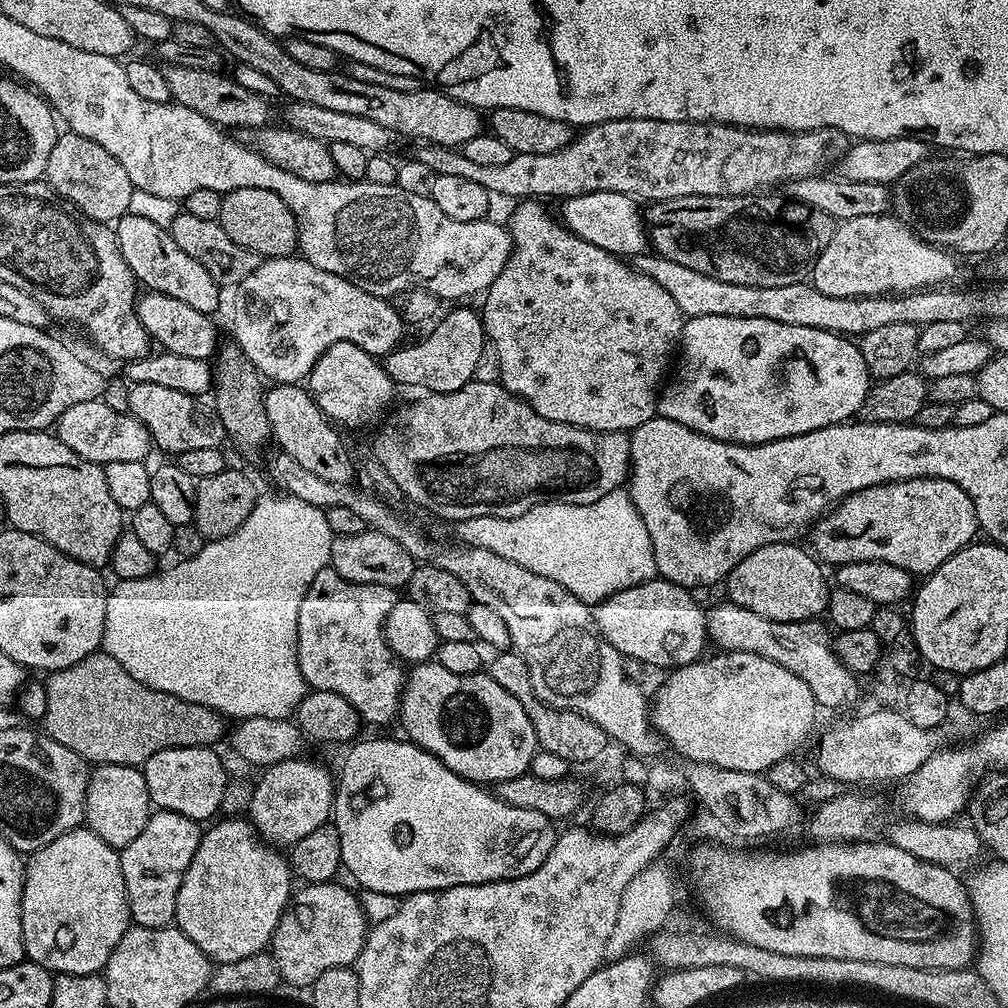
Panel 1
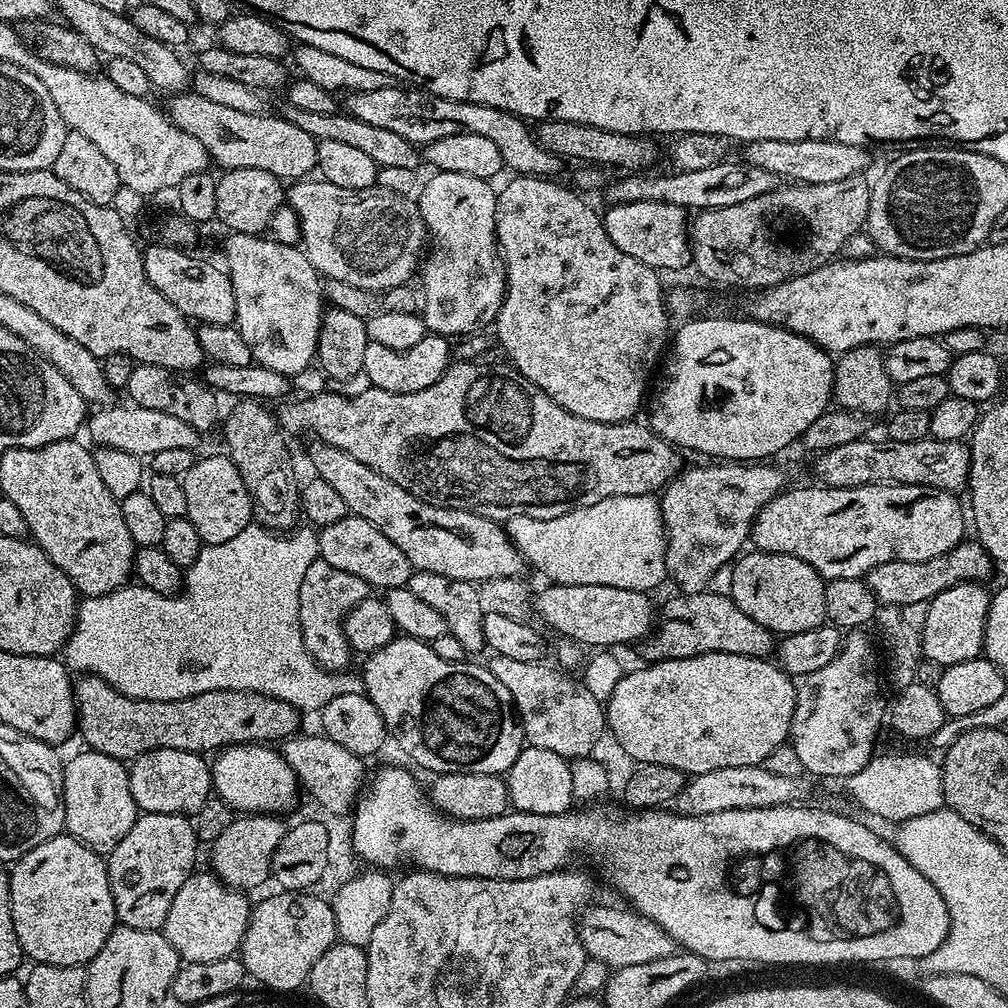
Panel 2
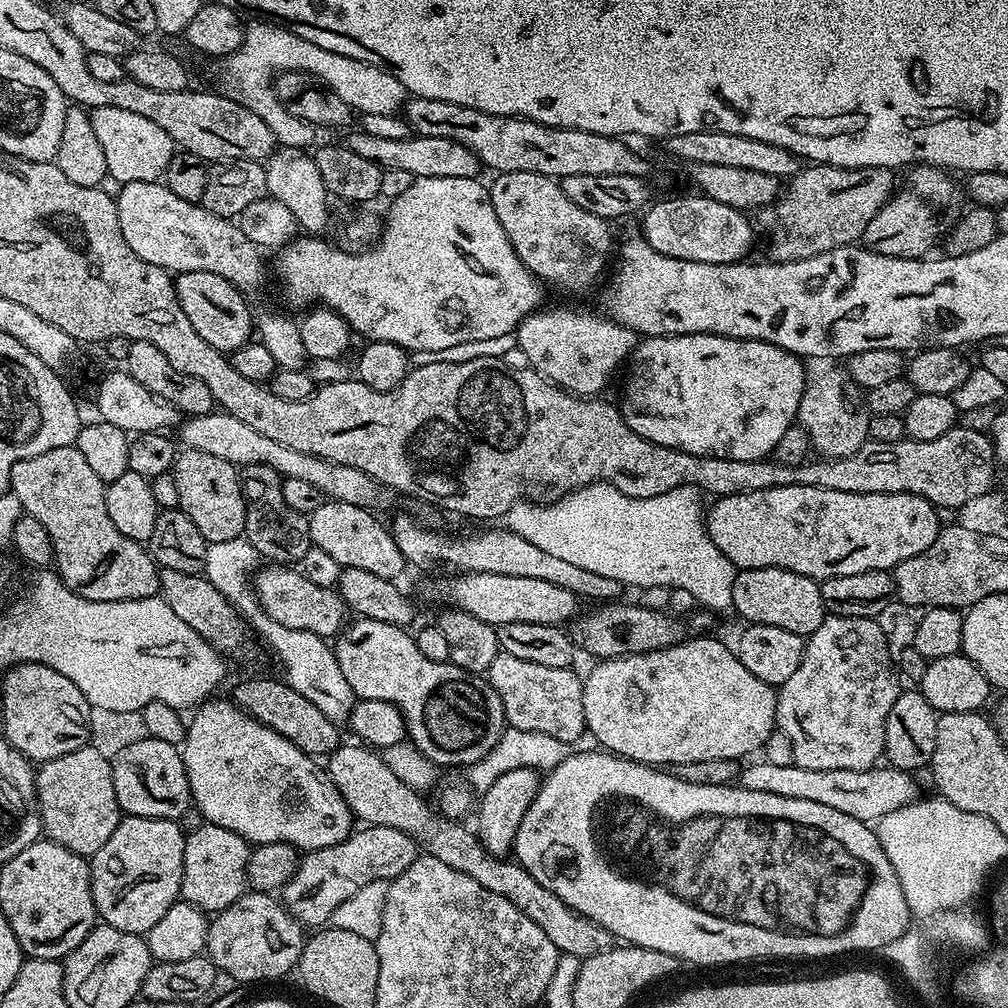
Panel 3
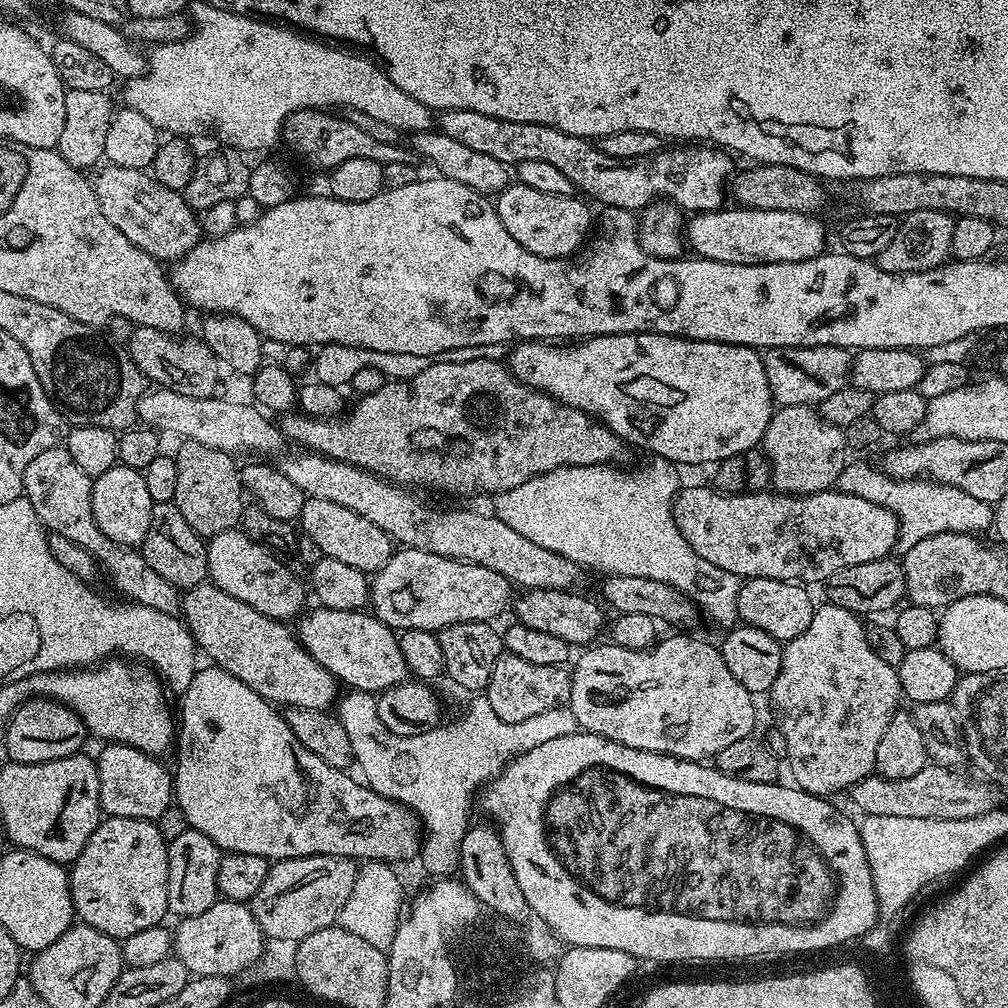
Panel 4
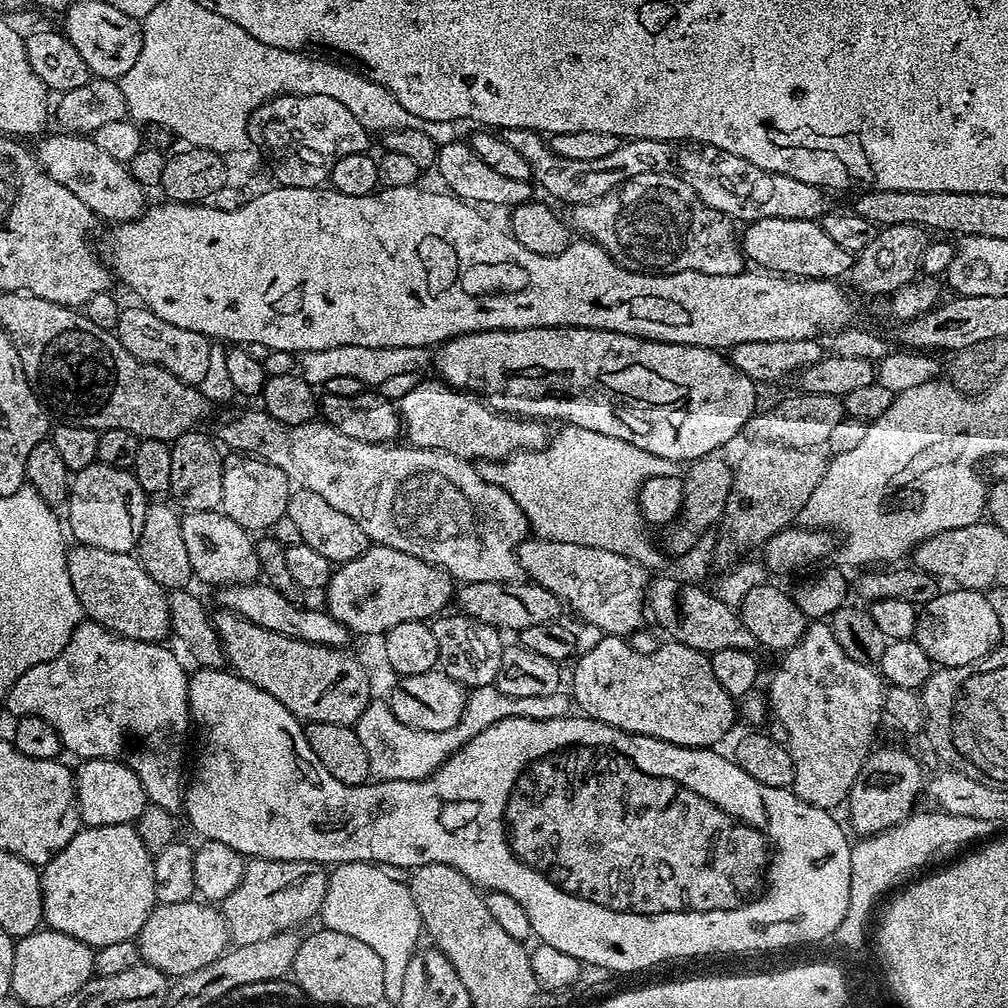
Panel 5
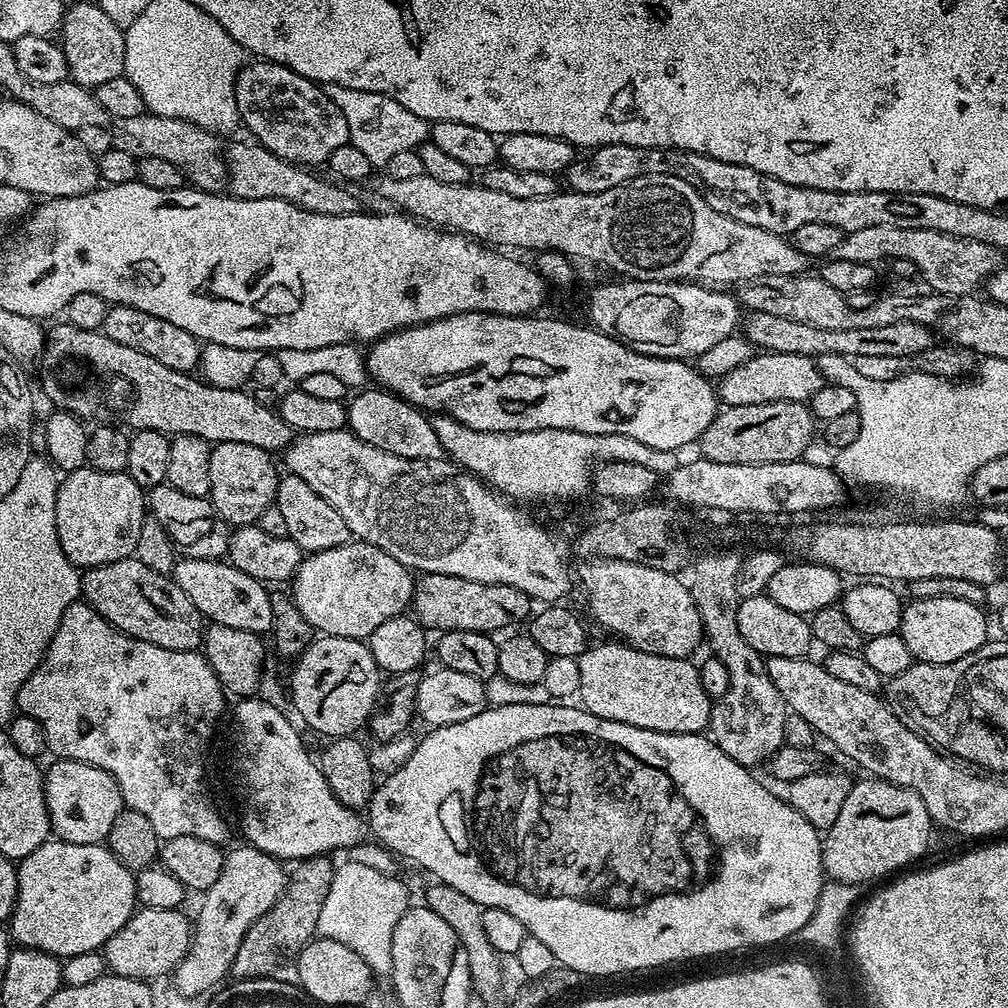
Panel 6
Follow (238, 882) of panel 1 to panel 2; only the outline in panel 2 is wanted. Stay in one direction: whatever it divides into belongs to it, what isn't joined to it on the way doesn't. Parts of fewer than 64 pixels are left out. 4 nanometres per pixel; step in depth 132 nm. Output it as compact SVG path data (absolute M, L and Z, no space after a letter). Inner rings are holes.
M193 871L188 880L182 882L182 890L174 894L174 903L162 929L166 942L174 946L181 961L189 964L218 962L218 958L236 956L250 915L250 903L243 891L229 888L211 871L200 871Z

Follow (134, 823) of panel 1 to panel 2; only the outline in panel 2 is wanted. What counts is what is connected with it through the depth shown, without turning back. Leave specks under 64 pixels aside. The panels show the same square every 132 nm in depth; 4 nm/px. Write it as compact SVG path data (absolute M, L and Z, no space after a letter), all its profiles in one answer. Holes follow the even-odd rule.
M83 750L63 765L64 827L67 835L81 840L88 848L107 854L130 834L138 815L130 794L130 778L125 761L115 760L101 752Z

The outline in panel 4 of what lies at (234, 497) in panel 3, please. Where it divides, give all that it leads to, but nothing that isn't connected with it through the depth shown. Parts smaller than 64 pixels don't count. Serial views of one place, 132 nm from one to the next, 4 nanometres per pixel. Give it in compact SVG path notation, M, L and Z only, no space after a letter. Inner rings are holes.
M184 440L181 445L181 448L175 449L174 452L178 466L178 490L174 503L178 506L178 510L182 510L186 522L190 522L190 526L194 526L194 530L205 538L236 528L244 515L246 493L243 484L240 483L240 468L232 461L235 459L229 453L218 450L214 446L202 446L202 442Z

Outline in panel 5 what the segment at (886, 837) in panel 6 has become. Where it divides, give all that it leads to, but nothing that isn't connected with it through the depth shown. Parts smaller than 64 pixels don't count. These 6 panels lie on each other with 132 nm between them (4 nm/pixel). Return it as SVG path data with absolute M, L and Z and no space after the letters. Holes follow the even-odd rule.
M878 748L869 751L858 778L854 778L854 786L848 791L846 809L852 819L851 831L856 831L855 835L860 838L900 824L912 815L917 807L916 799L922 796L926 784L926 775L919 762L906 749Z

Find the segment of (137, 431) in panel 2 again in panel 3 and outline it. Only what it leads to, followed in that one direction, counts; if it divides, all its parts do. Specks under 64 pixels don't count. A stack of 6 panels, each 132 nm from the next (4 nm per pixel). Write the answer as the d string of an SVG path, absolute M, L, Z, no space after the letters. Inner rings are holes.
M213 410L205 416L191 416L179 425L178 440L184 448L202 450L202 454L214 454L214 458L222 458L237 466L246 464L265 464L284 478L299 478L318 486L318 490L329 500L350 502L350 506L375 509L380 500L382 486L370 474L362 474L362 470L354 470L354 466L342 466L338 462L330 462L318 458L314 454L302 454L299 450L290 450L290 446L282 446L263 434L258 434L246 422L234 418L223 410Z

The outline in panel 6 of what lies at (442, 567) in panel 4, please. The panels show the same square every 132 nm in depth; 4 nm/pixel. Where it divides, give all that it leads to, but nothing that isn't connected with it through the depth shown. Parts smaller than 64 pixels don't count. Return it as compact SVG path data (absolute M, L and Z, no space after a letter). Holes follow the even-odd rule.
M356 540L334 546L330 550L305 555L290 581L292 601L298 606L298 610L302 610L302 618L310 622L312 629L325 636L362 641L367 641L368 636L374 634L374 630L378 630L382 622L386 622L386 618L401 615L411 605L413 591L414 576L409 568L402 566L398 558L386 554L386 550L367 544L365 540Z

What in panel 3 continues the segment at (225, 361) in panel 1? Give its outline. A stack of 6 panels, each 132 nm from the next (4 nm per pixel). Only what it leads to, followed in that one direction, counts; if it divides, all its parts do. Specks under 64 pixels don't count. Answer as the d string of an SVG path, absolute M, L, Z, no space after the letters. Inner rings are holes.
M246 464L239 469L240 489L244 495L246 506L246 522L243 537L254 546L257 557L266 559L276 566L296 566L302 558L306 558L306 550L312 547L308 516L294 510L282 498L282 482L284 477L265 464Z

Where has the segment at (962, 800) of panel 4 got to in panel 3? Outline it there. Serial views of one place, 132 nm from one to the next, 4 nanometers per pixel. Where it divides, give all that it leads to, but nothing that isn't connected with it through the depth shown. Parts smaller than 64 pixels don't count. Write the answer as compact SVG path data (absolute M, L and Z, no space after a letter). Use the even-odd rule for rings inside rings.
M767 762L759 763L760 764L752 764L749 768L748 766L741 767L738 777L739 787L745 788L746 790L762 790L762 794L782 794L782 798L803 798L805 802L819 802L822 806L831 806L834 810L842 810L842 814L850 814L850 818L858 818L865 822L881 820L884 815L891 814L894 810L898 810L900 807L905 807L907 804L911 804L911 802L915 801L918 796L918 794L916 794L916 784L912 781L914 780L913 777L909 775L909 773L902 772L900 769L891 766L883 766L884 768L880 768L881 766L873 766L866 770L806 770L802 766L798 766L794 763L788 766L776 766Z

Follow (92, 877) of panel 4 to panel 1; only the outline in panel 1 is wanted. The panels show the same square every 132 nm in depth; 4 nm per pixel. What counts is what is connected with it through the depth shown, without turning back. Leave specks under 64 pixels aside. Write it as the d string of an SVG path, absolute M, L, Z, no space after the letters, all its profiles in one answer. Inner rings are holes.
M153 811L152 817L146 822L142 834L130 842L120 852L122 862L122 878L126 878L126 894L132 915L132 924L147 928L166 928L175 921L178 890L182 886L182 878L190 866L190 858L194 858L194 850L198 850L198 842L202 835L202 828L197 821L186 818L182 814L173 812Z

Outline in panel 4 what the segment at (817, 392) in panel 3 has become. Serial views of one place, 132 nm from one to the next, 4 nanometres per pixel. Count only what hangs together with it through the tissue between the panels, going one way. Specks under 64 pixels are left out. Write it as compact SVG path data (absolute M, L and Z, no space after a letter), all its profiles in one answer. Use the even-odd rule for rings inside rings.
M811 404L777 407L766 426L762 451L772 463L771 487L794 496L829 491L850 456L845 429L834 426Z

